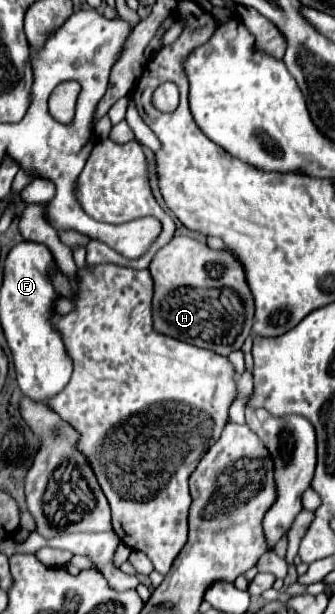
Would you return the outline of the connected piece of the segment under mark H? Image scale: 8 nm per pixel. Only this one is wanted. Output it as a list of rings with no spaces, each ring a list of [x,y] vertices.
[[[175,235],[149,263],[155,283],[153,329],[161,335],[229,355],[241,349],[253,325],[253,295],[245,281],[241,263],[229,253],[217,253],[205,243]]]

